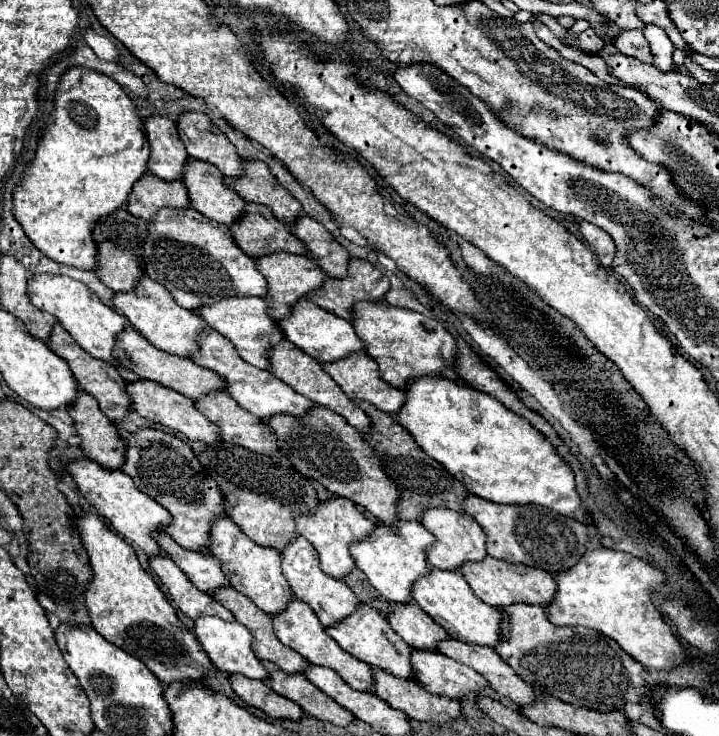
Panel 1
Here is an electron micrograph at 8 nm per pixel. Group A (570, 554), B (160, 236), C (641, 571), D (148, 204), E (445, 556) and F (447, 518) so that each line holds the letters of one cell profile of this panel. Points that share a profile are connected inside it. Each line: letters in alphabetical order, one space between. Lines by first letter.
A
B
C
D
E F

